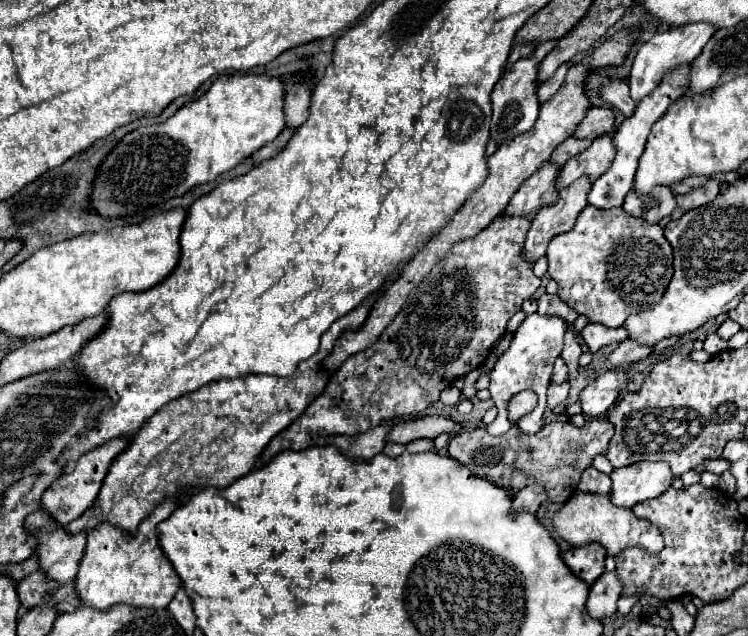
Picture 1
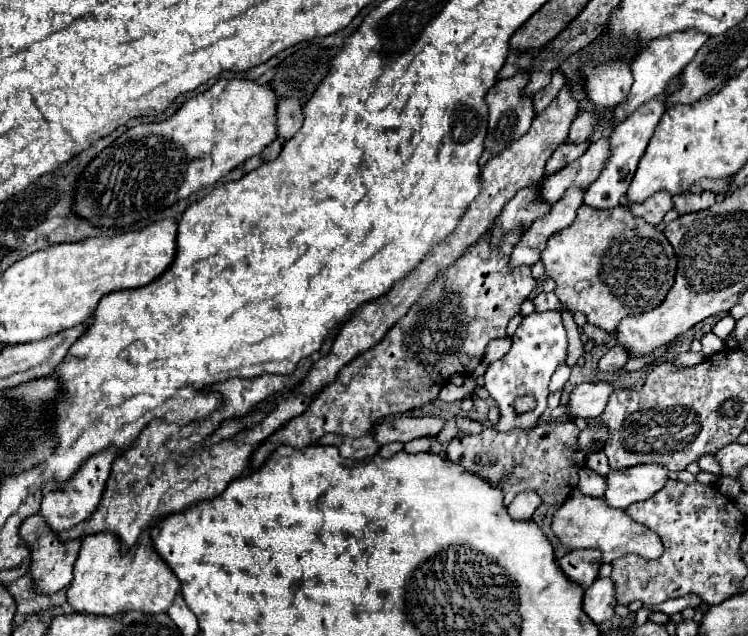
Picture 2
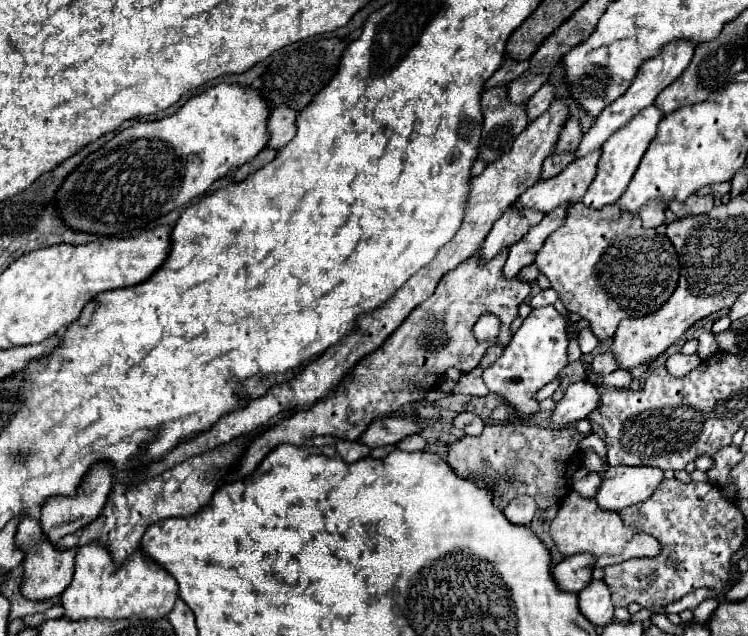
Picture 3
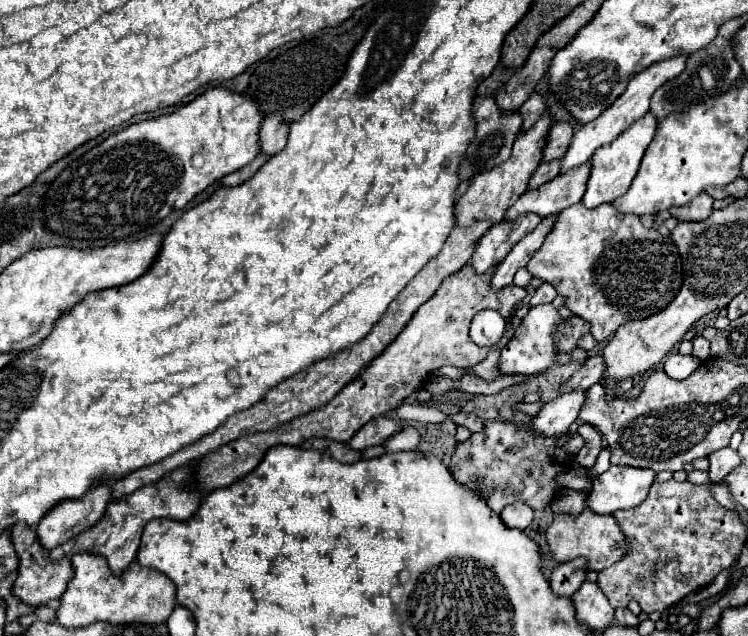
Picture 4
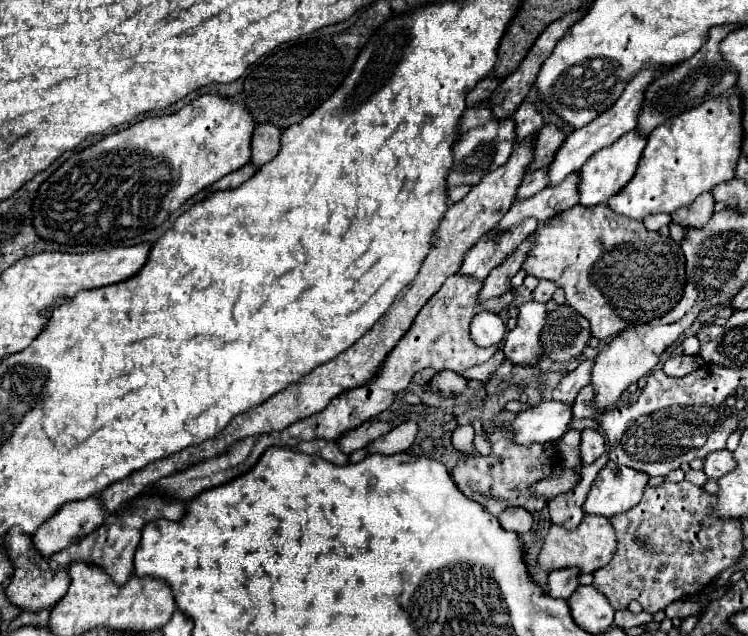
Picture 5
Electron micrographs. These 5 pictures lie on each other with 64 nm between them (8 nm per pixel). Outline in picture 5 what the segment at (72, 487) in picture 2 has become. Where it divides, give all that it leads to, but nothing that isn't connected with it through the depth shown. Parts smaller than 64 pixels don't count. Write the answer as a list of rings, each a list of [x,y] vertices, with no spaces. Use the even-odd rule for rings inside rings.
[[[98,496],[76,500],[76,504],[64,504],[64,508],[56,512],[56,516],[50,516],[50,520],[46,520],[46,524],[42,524],[32,534],[34,546],[48,558],[58,550],[68,548],[82,536],[94,532],[102,524],[104,516],[106,512]]]

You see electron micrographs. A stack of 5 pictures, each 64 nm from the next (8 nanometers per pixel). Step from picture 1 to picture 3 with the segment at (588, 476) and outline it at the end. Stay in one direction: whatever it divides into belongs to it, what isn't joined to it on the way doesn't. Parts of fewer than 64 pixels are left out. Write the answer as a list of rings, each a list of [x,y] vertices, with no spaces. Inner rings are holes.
[[[582,466],[572,478],[572,488],[576,492],[580,492],[584,498],[594,498],[596,496],[596,488],[600,488],[600,480],[602,480],[600,474],[590,472],[588,468]]]

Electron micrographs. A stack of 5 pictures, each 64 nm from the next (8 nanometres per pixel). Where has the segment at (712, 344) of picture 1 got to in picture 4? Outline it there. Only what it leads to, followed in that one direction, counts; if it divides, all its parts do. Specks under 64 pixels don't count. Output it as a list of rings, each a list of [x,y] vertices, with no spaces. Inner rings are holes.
[[[696,336],[694,338],[694,350],[692,350],[692,354],[696,358],[700,358],[700,360],[706,360],[710,356],[710,344],[708,344],[708,340],[704,336]]]

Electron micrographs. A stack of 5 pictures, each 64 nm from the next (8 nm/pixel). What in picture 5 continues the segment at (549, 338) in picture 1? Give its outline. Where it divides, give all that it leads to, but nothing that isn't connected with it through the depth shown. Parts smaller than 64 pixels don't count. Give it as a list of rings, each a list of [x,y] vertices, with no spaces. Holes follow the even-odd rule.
[[[528,302],[520,306],[518,324],[508,332],[504,340],[504,356],[516,366],[536,366],[544,354],[540,332],[546,326],[548,308],[540,302]]]

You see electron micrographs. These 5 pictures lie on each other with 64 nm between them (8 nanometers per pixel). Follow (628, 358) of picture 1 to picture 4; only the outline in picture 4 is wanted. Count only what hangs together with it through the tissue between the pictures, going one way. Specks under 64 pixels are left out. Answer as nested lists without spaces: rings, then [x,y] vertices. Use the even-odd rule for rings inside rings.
[[[592,356],[584,362],[584,366],[562,386],[560,394],[566,394],[572,388],[590,388],[592,384],[600,382],[604,376],[604,358],[602,356]]]

